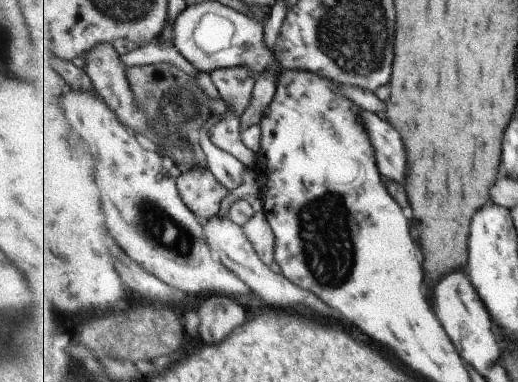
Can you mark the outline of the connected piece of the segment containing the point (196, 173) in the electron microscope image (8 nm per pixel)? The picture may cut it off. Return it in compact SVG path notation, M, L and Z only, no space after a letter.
M206 167L189 168L177 179L178 188L185 205L202 221L207 221L221 211L223 199L229 195L216 175Z

